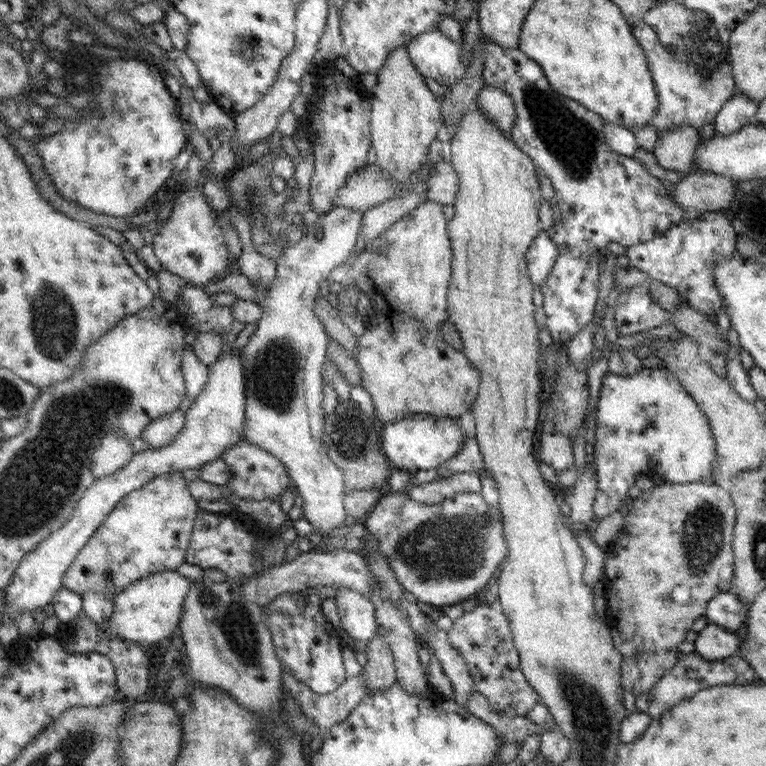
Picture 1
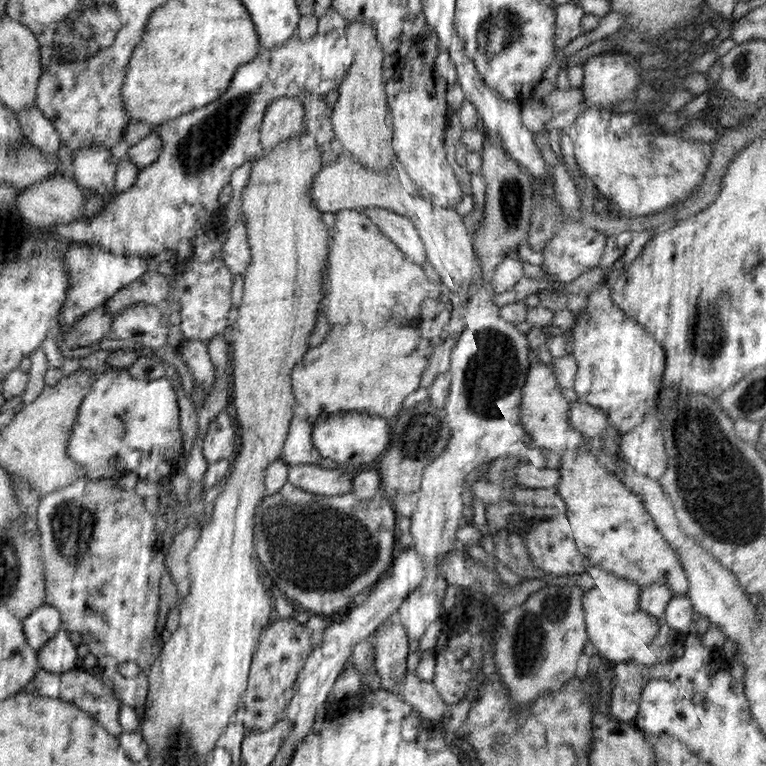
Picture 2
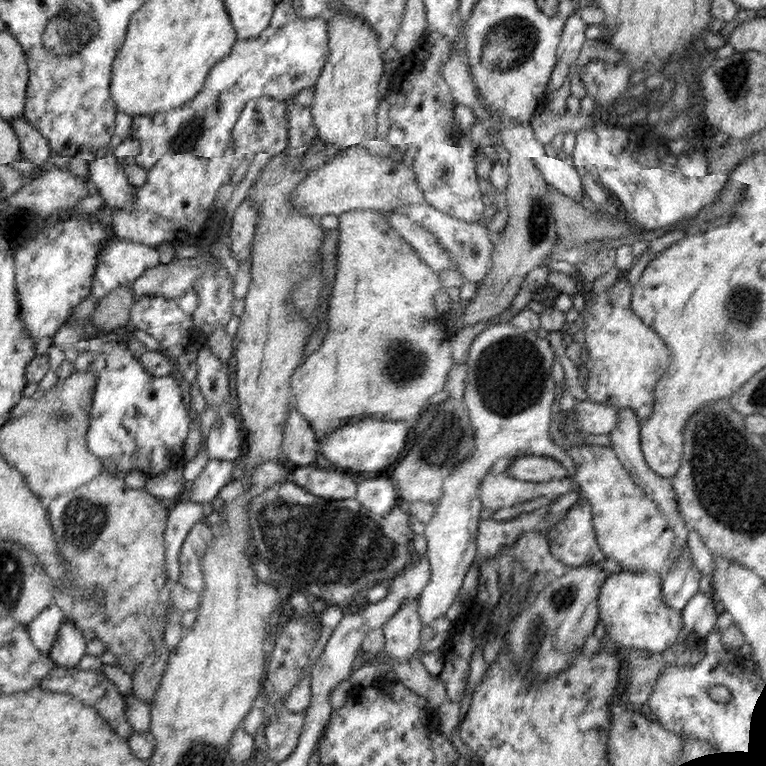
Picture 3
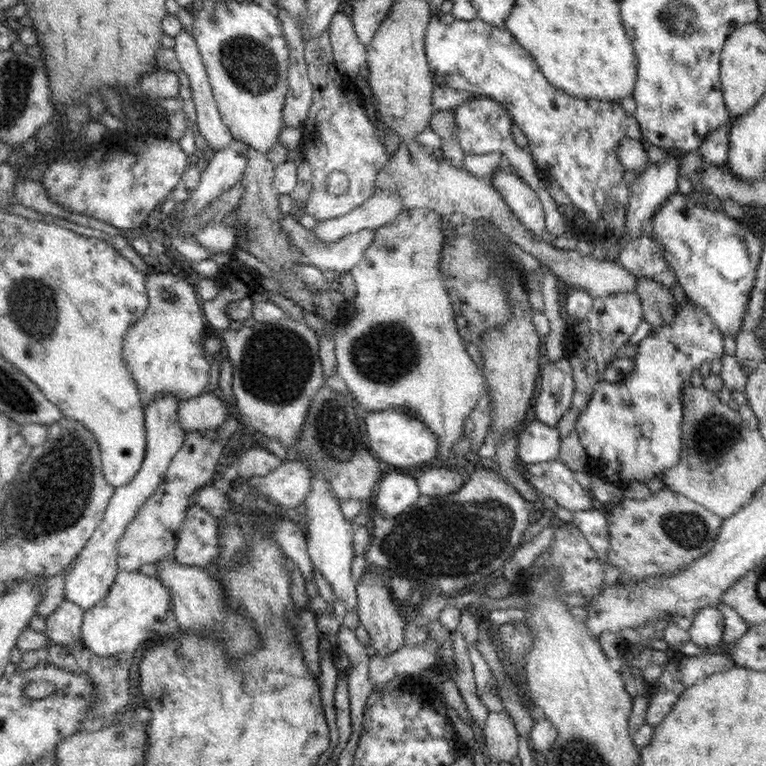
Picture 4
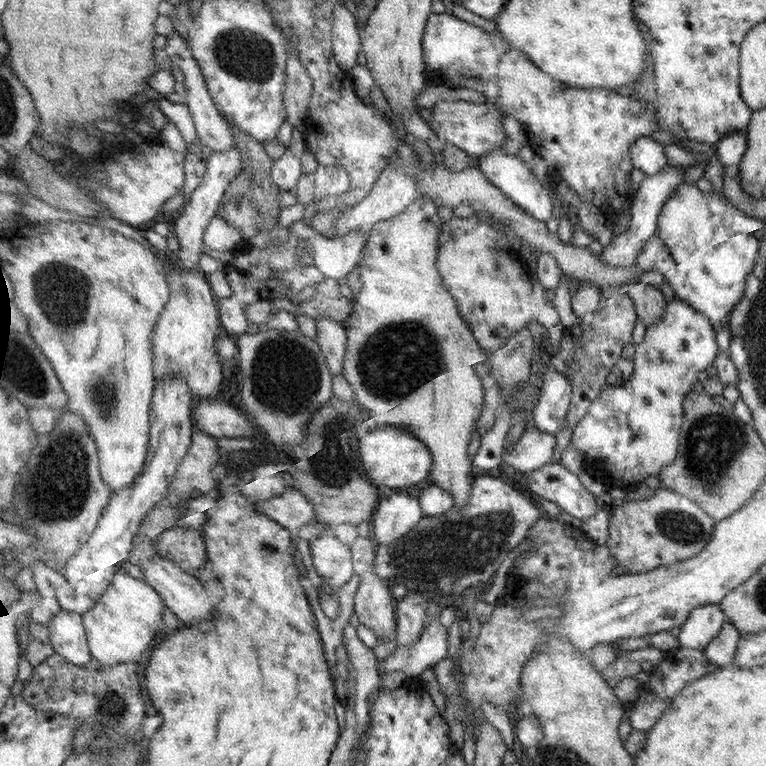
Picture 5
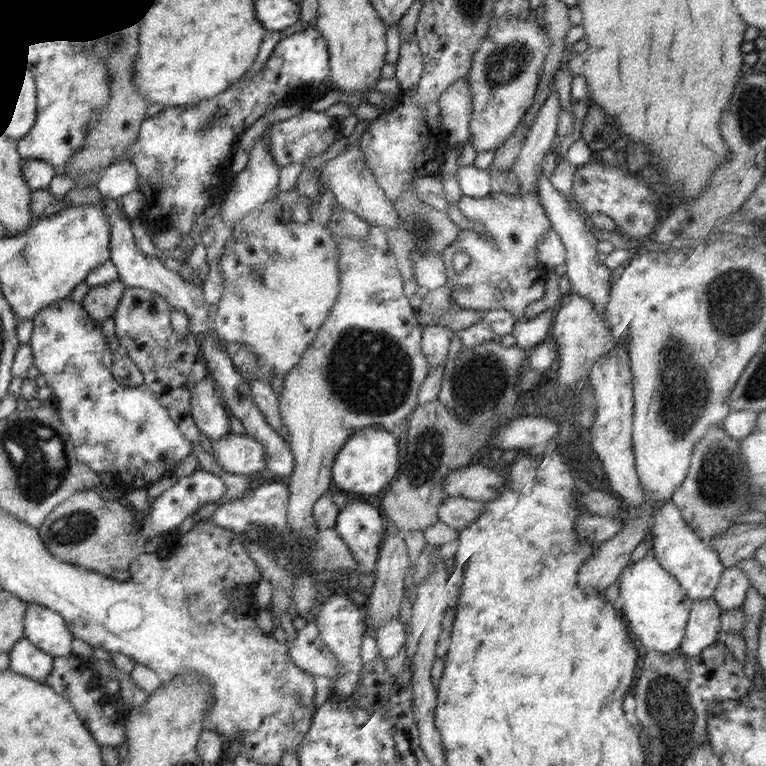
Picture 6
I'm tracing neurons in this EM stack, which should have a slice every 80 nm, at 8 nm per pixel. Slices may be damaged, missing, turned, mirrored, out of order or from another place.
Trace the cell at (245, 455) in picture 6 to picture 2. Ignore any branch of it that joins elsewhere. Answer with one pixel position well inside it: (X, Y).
(219, 442)

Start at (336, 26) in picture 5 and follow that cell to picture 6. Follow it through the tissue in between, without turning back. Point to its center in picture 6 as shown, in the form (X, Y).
(410, 64)

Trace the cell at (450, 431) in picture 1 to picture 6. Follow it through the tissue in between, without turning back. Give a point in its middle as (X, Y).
(368, 463)

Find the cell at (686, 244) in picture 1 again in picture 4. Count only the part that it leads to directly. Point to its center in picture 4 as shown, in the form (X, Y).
(645, 260)

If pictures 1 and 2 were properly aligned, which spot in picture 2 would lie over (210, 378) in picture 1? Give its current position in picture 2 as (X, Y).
(553, 374)

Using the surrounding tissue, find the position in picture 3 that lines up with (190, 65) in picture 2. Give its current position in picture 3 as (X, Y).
(167, 63)

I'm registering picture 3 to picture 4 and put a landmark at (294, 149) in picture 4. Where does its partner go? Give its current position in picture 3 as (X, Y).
(466, 136)

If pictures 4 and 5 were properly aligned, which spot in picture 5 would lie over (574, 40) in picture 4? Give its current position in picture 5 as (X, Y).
(582, 36)

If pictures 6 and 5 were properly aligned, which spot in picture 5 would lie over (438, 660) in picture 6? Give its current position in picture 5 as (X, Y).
(339, 672)

